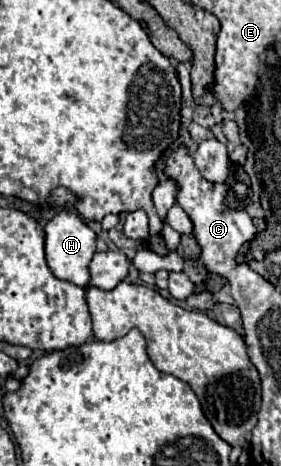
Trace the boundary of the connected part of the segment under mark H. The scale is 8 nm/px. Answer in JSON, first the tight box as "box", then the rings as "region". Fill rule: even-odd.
{"box":[46,208,96,288],"region":[[[62,208],[46,226],[46,262],[52,274],[80,288],[88,286],[88,266],[96,254],[96,234],[90,230],[74,208]]]}

